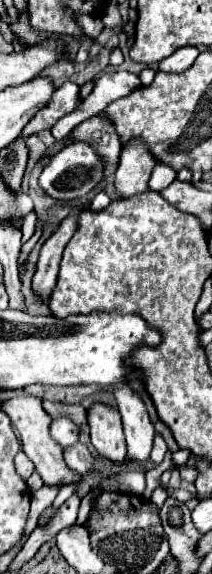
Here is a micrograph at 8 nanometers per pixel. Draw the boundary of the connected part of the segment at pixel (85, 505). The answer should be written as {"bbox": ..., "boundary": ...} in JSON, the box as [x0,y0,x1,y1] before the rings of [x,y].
{"bbox":[76,488,97,526],"boundary":[[[93,488],[86,496],[83,497],[78,511],[78,518],[76,521],[78,525],[84,526],[84,523],[91,510],[92,500],[96,496],[96,494],[97,489]]]}

